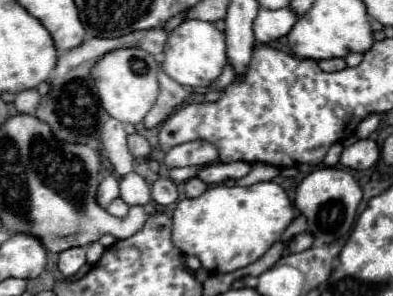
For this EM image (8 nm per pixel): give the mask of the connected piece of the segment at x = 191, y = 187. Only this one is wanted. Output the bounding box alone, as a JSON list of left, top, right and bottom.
[185,177,207,197]

